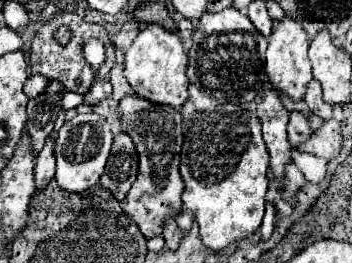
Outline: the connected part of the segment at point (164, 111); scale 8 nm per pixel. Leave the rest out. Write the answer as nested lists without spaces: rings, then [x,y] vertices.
[[[125,96],[125,100],[121,100],[119,104],[119,112],[121,112],[121,130],[133,138],[139,154],[139,174],[125,202],[121,202],[121,208],[125,210],[125,214],[129,214],[133,224],[137,224],[141,234],[149,240],[161,234],[167,220],[175,218],[183,210],[181,204],[183,180],[179,174],[183,116],[179,110],[171,106],[151,104],[149,100],[137,96]]]

